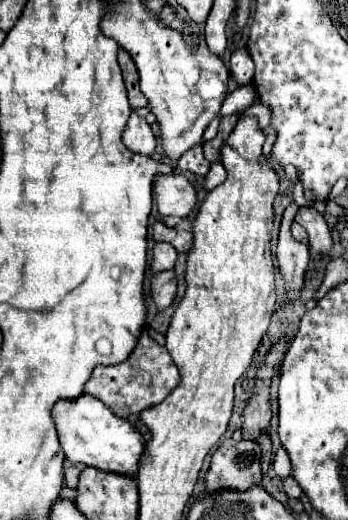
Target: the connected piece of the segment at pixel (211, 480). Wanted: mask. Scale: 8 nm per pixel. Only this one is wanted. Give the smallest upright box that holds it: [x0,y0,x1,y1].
[206,440,260,490]

